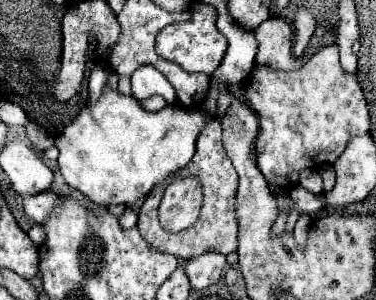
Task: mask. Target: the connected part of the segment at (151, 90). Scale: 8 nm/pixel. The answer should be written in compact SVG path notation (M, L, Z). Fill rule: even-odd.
M153 66L137 68L135 74L131 76L131 84L133 84L133 98L137 100L145 100L159 94L167 100L167 104L177 102L173 86L169 86L169 80Z

